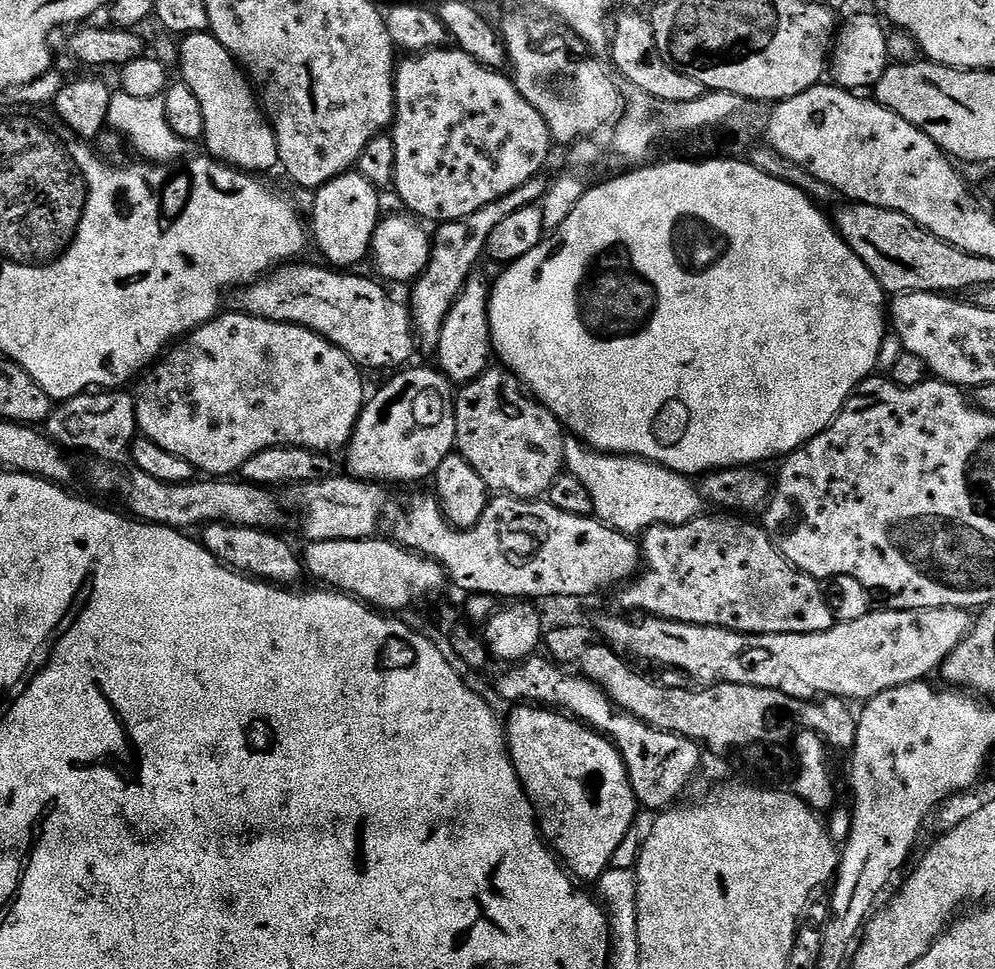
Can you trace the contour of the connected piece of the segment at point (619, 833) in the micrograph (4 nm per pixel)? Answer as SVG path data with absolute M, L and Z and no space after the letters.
M516 706L511 711L506 716L508 753L536 810L540 835L577 881L599 881L638 813L622 754L607 736L559 710Z

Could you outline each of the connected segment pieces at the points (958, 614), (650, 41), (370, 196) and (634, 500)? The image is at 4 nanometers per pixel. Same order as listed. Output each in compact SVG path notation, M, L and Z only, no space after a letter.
M967 608L883 611L870 611L866 618L854 622L836 622L830 630L814 634L751 636L748 632L674 622L647 614L632 614L627 618L600 616L594 628L621 653L689 672L700 686L758 686L778 690L801 702L812 702L815 696L841 696L844 700L867 702L886 690L928 678L963 642L974 623Z
M624 10L621 13L615 17L610 34L612 60L617 68L615 71L618 74L620 72L639 93L670 106L697 101L704 96L706 90L702 84L673 68L658 50L657 36L654 34L651 21L634 10Z
M359 170L343 172L338 178L326 182L321 188L315 189L312 200L312 224L310 220L310 236L320 247L320 252L325 256L327 263L336 270L352 270L355 264L360 264L369 259L372 250L372 239L382 219L380 212L381 189L375 188L366 178L362 178Z
M568 438L564 441L564 467L590 493L594 502L595 519L619 532L636 538L655 524L685 524L701 515L706 500L701 489L692 485L689 477L672 472L663 464L641 460L639 456L613 456L597 452L582 440Z

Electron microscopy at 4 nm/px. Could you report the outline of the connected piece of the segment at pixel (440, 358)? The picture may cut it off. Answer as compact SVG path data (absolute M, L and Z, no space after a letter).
M474 274L468 279L466 286L462 286L454 306L450 306L450 314L446 314L446 322L442 326L442 335L438 338L438 346L434 353L439 371L443 372L444 377L454 386L474 382L488 371L494 360L490 330L492 284L486 277L480 275Z

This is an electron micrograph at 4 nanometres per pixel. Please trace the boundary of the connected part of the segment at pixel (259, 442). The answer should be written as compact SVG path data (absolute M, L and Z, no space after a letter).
M239 310L231 311L217 314L213 320L206 322L201 328L196 328L179 342L173 343L167 355L159 362L153 363L139 377L140 385L134 388L136 428L139 435L150 442L158 442L158 446L162 446L162 450L170 450L170 454L178 454L178 458L186 458L186 462L190 462L193 468L212 478L228 478L239 473L241 466L250 462L250 458L254 458L254 454L262 454L262 450L267 448L309 448L312 452L329 454L336 454L339 448L340 451L347 449L348 442L352 438L352 431L356 429L360 411L366 403L364 380L360 377L361 369L356 361L351 360L346 353L338 350L338 346L334 346L326 338L322 338L302 326L263 320Z

